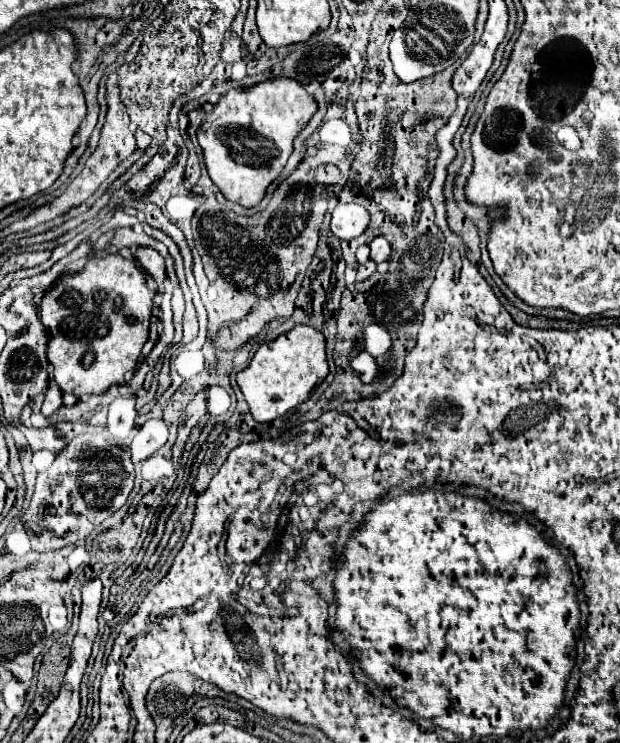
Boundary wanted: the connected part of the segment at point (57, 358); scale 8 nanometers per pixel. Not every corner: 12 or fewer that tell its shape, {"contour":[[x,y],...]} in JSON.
{"contour":[[93,257],[41,301],[63,393],[139,363],[153,291],[135,259]]}

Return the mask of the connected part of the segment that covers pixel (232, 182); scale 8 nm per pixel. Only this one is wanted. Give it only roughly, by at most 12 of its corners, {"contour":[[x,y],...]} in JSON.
{"contour":[[289,77],[221,95],[197,129],[225,199],[255,207],[315,111]]}

